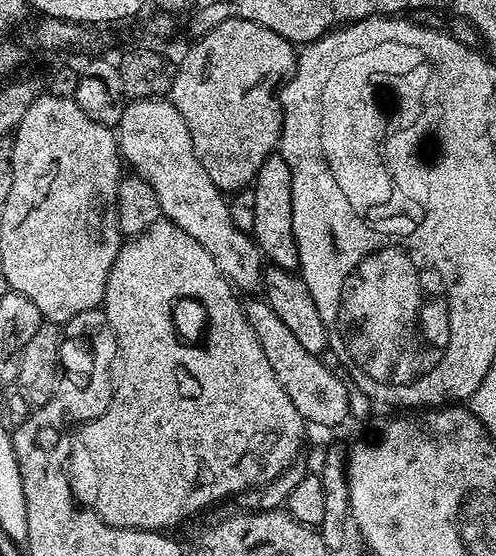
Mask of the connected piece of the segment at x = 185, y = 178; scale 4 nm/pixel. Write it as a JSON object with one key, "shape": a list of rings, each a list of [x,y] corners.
{"shape":[[[170,98],[128,102],[117,128],[117,138],[120,156],[126,166],[128,163],[130,170],[146,179],[153,193],[157,193],[163,215],[185,229],[185,233],[189,233],[189,237],[193,237],[193,241],[213,257],[217,269],[232,288],[240,292],[258,292],[263,285],[265,256],[248,232],[233,225],[233,217],[229,217],[227,208],[228,200],[224,192],[209,181],[209,173],[205,173],[201,161],[197,161],[193,137],[189,137],[189,125],[185,125],[185,117],[177,113]]]}

